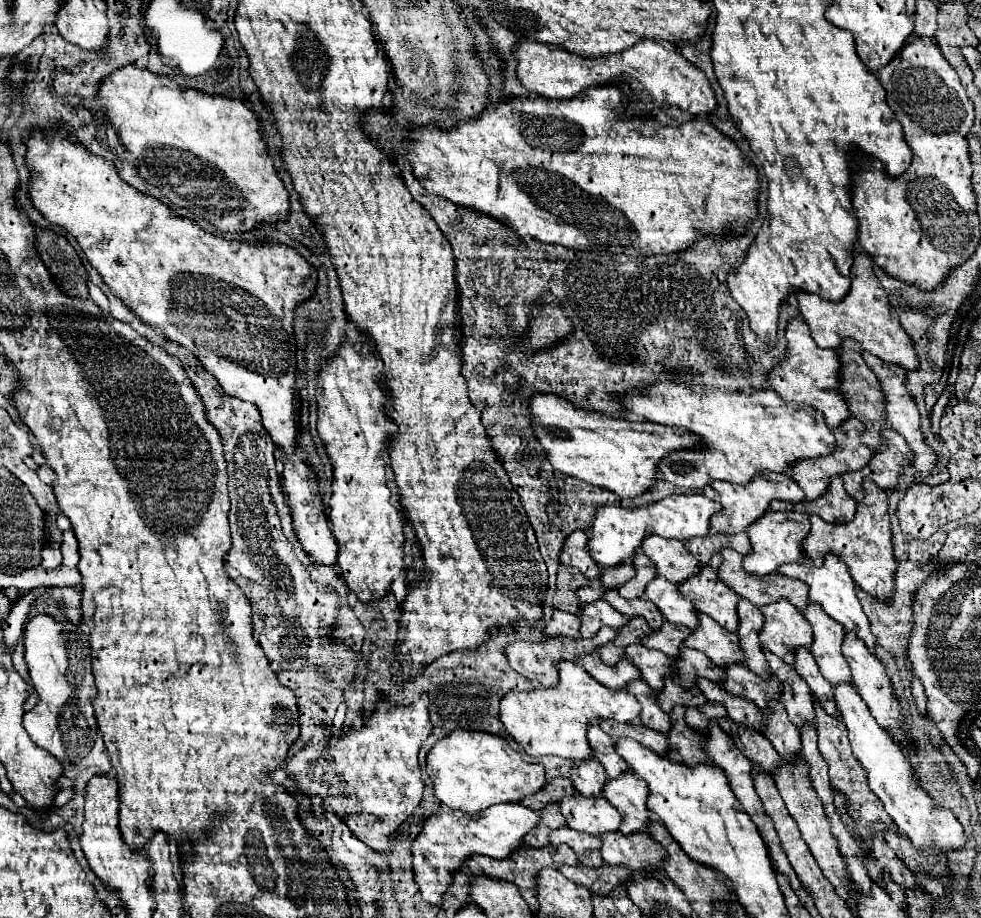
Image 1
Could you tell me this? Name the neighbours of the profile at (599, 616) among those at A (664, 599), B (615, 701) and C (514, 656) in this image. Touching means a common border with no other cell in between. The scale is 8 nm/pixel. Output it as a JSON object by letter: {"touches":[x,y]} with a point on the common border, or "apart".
{"A":"apart","B":"apart","C":{"touches":[598,631]}}

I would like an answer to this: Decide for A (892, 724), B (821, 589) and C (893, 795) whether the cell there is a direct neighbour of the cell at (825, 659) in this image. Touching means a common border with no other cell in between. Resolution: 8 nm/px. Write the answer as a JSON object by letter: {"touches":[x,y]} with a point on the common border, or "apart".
{"A":{"touches":[845,658]},"B":{"touches":[828,615]},"C":{"touches":[843,683]}}

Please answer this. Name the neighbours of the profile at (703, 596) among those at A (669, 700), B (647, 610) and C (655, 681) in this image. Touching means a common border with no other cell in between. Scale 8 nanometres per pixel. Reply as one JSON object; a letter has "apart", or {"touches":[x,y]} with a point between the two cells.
{"A":"apart","B":"apart","C":"apart"}

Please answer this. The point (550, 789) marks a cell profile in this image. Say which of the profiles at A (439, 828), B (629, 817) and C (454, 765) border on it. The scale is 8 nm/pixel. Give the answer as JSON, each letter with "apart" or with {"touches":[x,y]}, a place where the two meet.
{"A":{"touches":[528,807]},"B":"apart","C":{"touches":[534,792]}}

